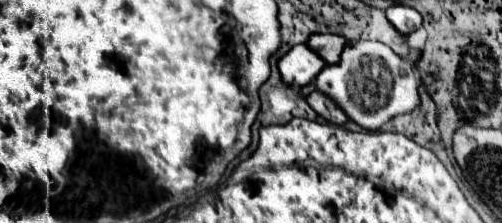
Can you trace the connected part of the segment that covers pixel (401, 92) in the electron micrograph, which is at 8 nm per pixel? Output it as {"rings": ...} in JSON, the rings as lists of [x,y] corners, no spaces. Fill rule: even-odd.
{"rings":[[[358,41],[348,45],[342,53],[342,61],[338,65],[328,65],[322,69],[314,83],[316,89],[332,97],[352,121],[370,131],[380,129],[382,123],[390,121],[396,115],[414,111],[420,103],[420,79],[416,77],[414,67],[404,63],[404,59],[398,57],[392,49],[376,41]],[[372,65],[376,67],[374,73],[370,73]]]}

